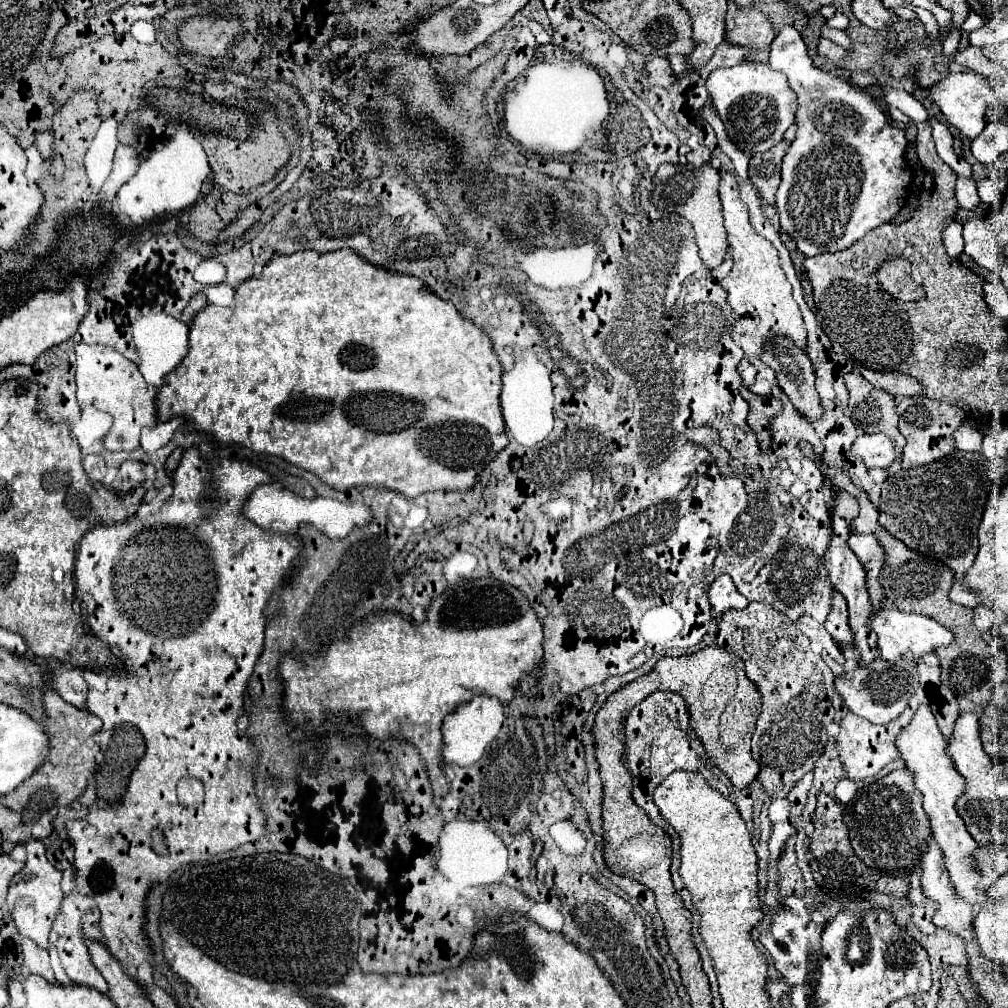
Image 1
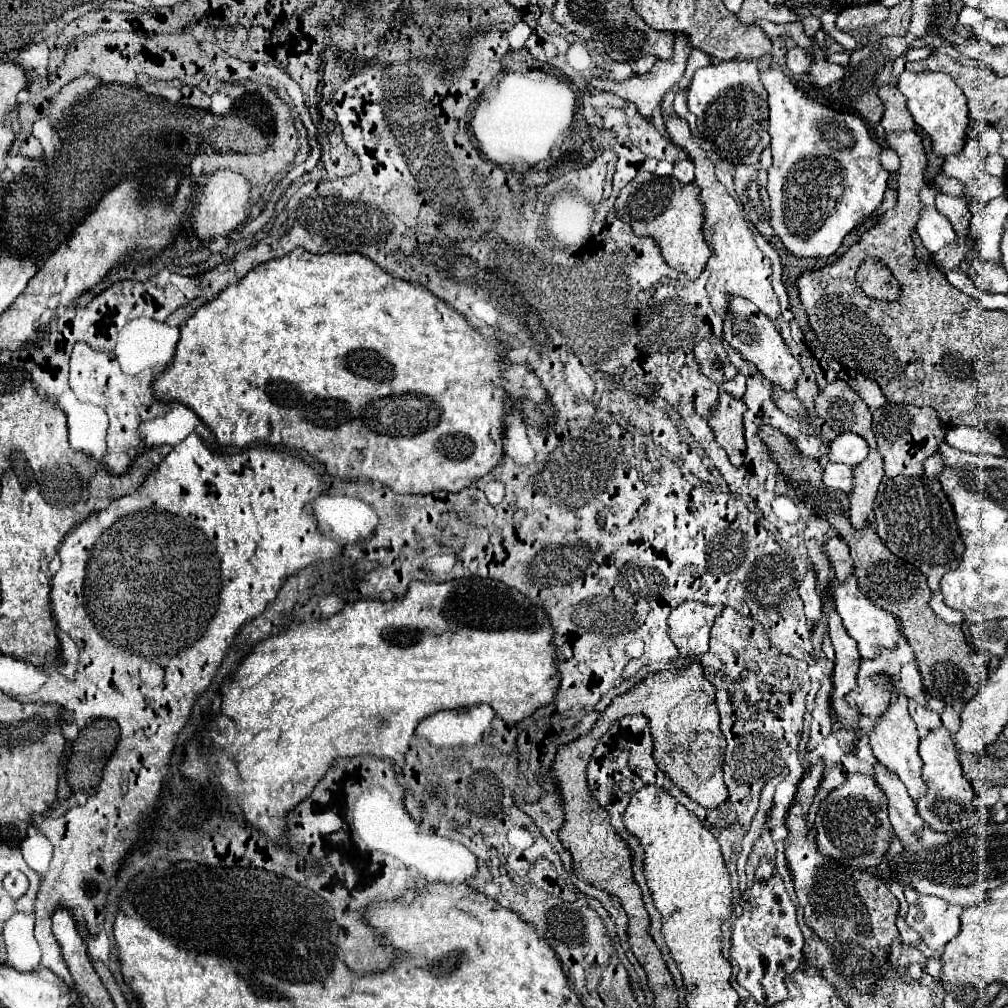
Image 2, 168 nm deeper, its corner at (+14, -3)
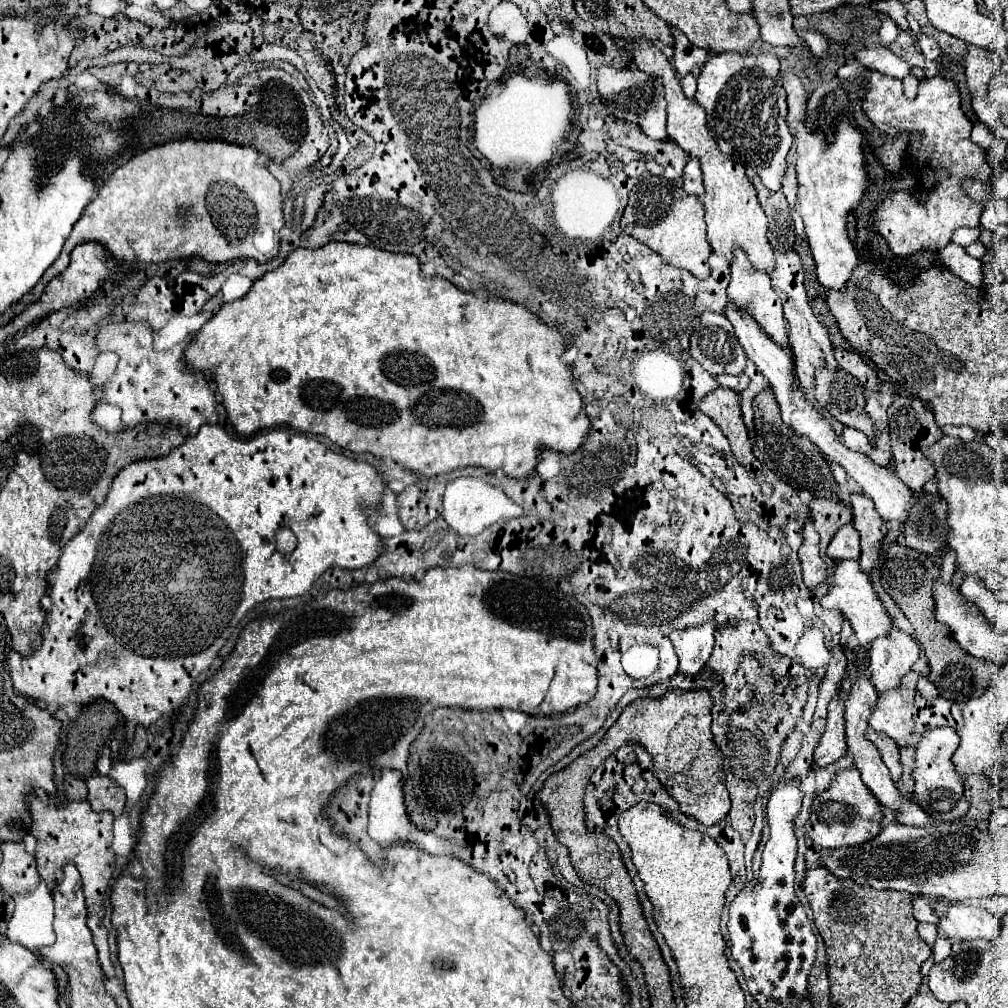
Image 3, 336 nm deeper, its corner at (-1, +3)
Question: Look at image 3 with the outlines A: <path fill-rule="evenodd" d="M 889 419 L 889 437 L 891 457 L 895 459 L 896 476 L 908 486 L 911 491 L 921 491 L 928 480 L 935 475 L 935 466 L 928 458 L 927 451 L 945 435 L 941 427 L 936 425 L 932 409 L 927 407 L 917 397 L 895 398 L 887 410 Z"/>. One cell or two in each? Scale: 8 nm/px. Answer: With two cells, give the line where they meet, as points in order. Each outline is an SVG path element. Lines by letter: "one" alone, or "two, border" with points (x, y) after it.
A: one

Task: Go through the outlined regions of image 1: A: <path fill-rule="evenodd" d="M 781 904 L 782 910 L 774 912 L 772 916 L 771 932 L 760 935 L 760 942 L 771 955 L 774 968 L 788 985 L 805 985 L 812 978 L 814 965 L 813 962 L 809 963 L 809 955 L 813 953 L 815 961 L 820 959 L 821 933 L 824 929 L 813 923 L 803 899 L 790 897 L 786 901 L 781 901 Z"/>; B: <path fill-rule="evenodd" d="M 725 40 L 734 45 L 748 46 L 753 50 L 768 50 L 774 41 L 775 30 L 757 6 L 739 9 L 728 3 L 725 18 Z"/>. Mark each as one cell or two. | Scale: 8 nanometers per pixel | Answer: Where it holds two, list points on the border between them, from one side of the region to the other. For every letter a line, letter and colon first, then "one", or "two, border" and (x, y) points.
A: one
B: one

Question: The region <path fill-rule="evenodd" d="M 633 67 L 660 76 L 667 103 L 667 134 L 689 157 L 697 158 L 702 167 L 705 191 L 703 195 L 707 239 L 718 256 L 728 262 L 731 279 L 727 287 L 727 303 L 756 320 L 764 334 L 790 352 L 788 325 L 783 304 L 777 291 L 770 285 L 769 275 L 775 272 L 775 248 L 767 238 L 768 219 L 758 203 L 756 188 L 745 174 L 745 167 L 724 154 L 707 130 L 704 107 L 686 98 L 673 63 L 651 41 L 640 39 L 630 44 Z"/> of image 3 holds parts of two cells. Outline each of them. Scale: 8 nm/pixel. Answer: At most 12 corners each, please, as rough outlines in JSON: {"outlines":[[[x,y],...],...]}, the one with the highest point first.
{"outlines":[[[651,41],[633,67],[660,76],[667,134],[702,167],[707,239],[775,272],[768,219],[745,167],[707,130],[673,63]],[[740,249],[727,303],[790,352],[783,304],[769,275]]]}

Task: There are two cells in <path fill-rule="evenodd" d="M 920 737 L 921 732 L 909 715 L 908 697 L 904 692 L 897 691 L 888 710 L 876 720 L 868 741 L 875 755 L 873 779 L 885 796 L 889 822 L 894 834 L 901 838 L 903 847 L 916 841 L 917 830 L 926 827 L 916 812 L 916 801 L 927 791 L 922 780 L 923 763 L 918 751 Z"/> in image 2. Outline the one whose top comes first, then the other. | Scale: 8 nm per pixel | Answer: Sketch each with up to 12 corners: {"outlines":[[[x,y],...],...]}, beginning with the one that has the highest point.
{"outlines":[[[900,691],[868,737],[913,801],[927,791],[921,732]],[[876,759],[872,775],[903,847],[926,824],[907,787]]]}

